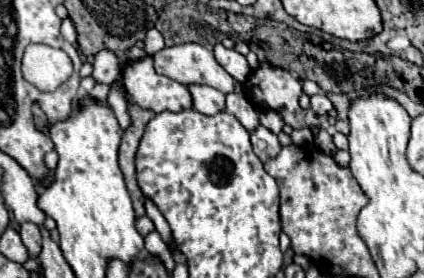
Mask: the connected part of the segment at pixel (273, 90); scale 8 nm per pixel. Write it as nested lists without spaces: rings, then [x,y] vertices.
[[[262,63],[258,69],[250,71],[244,83],[246,97],[258,109],[274,109],[278,111],[288,125],[294,129],[308,127],[306,113],[298,105],[298,97],[302,95],[300,79],[290,71],[274,69],[268,63]]]

